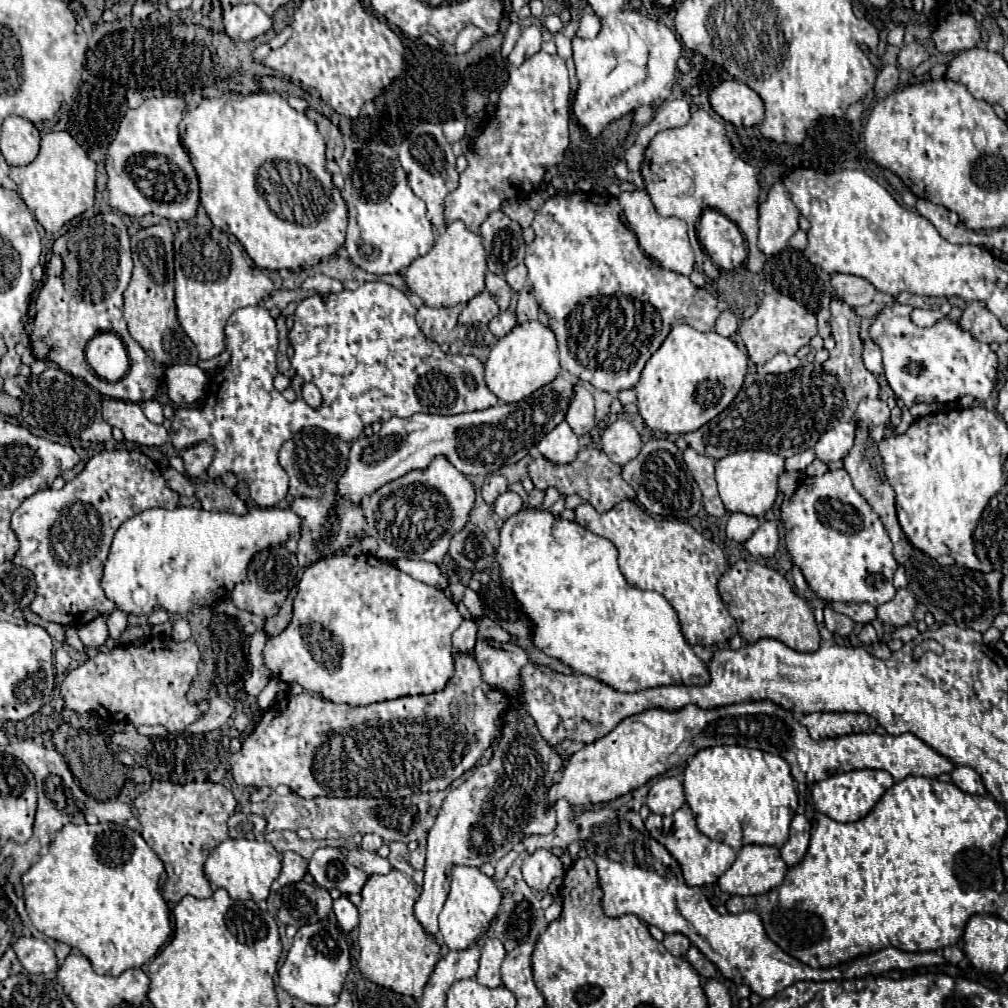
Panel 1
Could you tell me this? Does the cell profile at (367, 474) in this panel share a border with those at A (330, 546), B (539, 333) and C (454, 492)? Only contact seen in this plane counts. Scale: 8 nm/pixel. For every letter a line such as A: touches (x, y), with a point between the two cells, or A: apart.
A: touches (346, 499)
B: touches (532, 392)
C: touches (420, 468)

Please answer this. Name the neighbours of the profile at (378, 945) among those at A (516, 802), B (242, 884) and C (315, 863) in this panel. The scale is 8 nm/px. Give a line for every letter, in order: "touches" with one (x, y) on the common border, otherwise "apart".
A: touches (421, 923)
B: apart
C: touches (364, 884)

